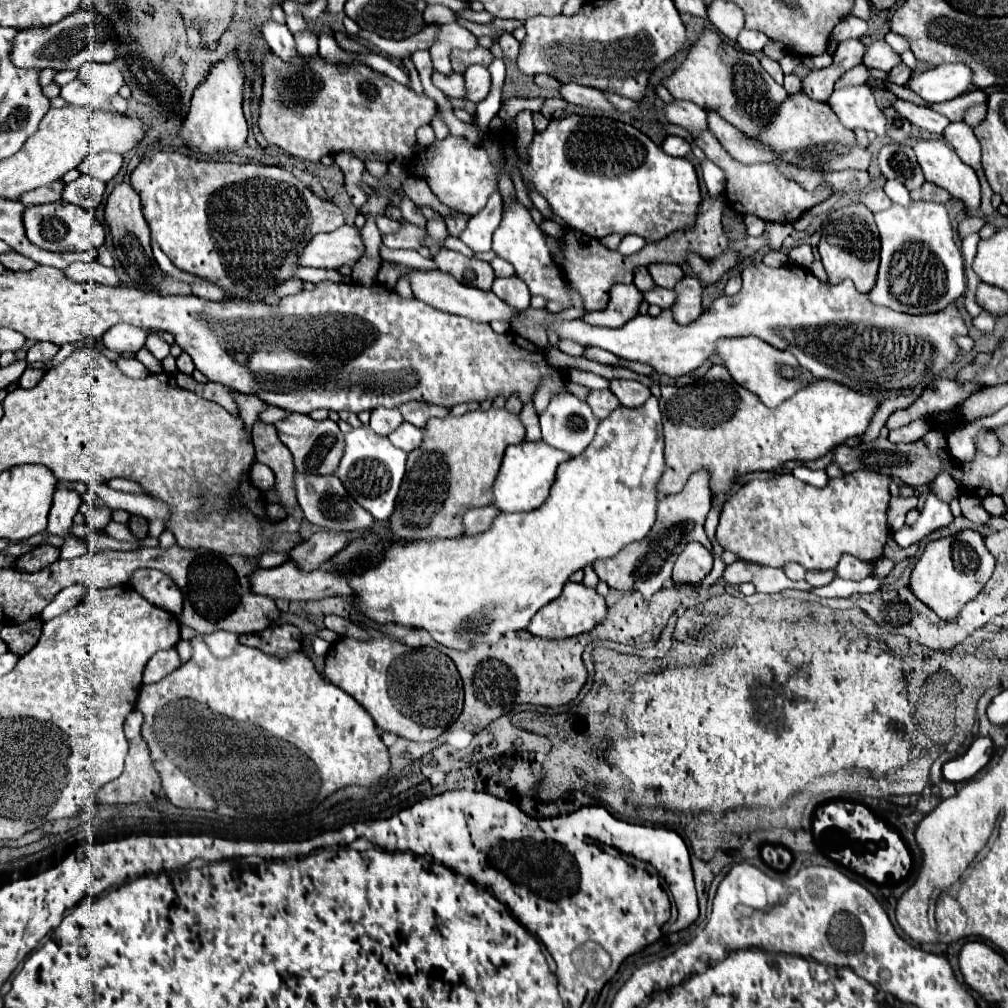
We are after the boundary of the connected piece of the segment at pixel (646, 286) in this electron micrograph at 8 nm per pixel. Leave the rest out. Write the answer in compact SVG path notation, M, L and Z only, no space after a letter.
M636 267L634 269L634 285L640 289L640 291L650 291L654 287L654 281L648 273L646 267Z

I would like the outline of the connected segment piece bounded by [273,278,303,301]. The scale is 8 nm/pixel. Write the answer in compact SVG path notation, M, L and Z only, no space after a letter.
M289 279L286 280L283 285L277 285L274 289L274 295L276 296L277 300L279 301L281 298L294 295L303 290L303 281L300 279Z

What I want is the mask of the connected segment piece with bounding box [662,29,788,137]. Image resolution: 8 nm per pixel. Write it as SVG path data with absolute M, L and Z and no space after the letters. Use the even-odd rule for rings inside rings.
M712 29L700 31L700 37L688 49L680 67L664 77L662 85L674 99L686 99L702 109L718 111L728 123L750 137L760 133L760 127L772 117L772 111L776 111L780 99L788 97L784 87L762 69L754 53L736 49L734 45L722 41L722 37Z

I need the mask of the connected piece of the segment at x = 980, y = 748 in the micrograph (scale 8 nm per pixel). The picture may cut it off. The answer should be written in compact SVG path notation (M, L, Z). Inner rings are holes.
M976 737L964 755L948 761L942 767L944 779L948 779L952 783L972 779L980 769L984 769L988 765L992 753L994 753L992 739L990 737Z

